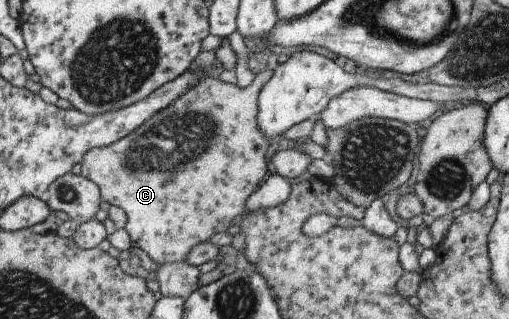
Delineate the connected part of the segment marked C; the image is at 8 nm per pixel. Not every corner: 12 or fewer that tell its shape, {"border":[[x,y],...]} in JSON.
{"border":[[205,73],[79,174],[184,262],[266,173],[257,97]]}

